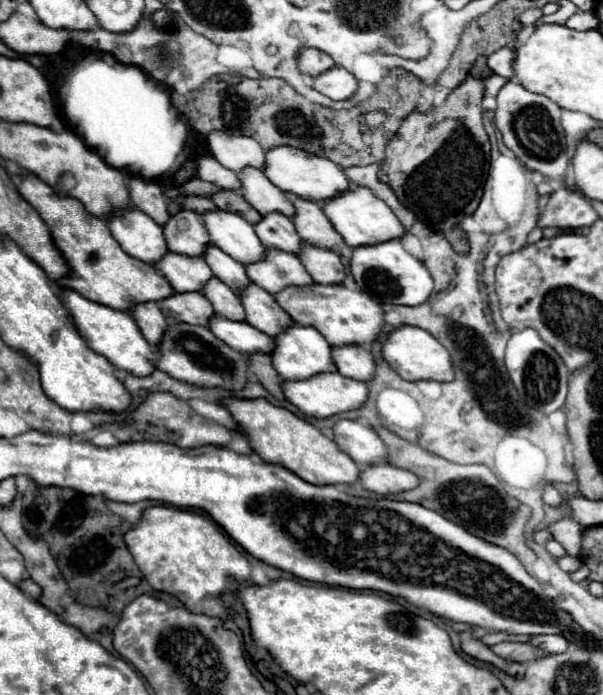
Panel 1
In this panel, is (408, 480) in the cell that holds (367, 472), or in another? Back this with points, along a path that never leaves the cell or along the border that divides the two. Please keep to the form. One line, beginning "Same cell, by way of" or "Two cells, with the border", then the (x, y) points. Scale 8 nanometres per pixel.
Same cell, by way of (388, 481)

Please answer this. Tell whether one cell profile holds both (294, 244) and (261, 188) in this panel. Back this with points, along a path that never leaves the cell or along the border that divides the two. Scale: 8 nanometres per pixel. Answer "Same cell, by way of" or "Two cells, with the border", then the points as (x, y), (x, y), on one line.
Two cells, with the border (263, 216), (276, 212), (277, 214), (282, 214), (286, 217), (291, 218)

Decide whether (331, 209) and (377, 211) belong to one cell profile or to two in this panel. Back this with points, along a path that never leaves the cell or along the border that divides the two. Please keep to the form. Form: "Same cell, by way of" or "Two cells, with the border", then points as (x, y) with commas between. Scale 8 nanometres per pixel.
Same cell, by way of (359, 208)

